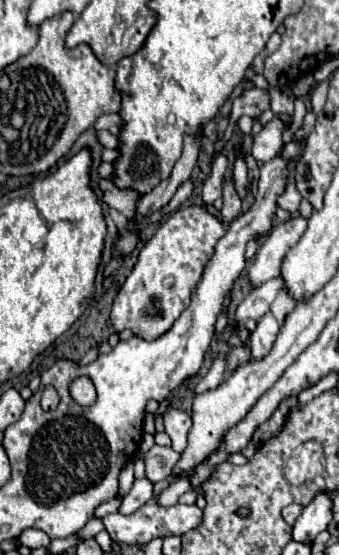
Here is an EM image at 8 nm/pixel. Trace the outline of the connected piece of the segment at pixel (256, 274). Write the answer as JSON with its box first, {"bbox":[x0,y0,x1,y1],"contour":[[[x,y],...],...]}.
{"bbox":[247,216,307,288],"contour":[[[297,216],[291,218],[289,222],[279,222],[271,230],[271,234],[265,236],[259,252],[255,254],[255,262],[247,270],[251,288],[259,288],[267,280],[281,274],[281,262],[285,254],[299,242],[305,230],[307,230],[307,220]]]}

